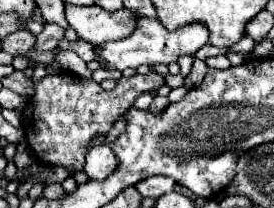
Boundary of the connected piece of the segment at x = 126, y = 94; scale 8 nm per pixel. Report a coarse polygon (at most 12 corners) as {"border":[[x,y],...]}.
{"border":[[71,71],[35,81],[21,123],[41,163],[81,171],[157,73],[107,93]]}

